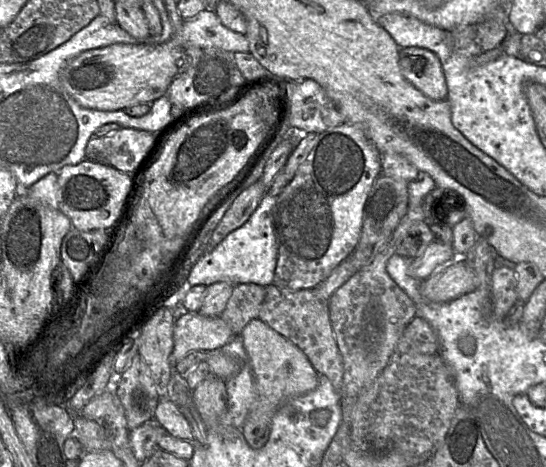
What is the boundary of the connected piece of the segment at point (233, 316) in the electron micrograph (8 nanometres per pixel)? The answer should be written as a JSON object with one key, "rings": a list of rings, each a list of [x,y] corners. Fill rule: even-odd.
{"rings":[[[253,283],[235,285],[225,309],[220,314],[235,336],[241,334],[251,319],[258,317],[265,295],[264,286]]]}

